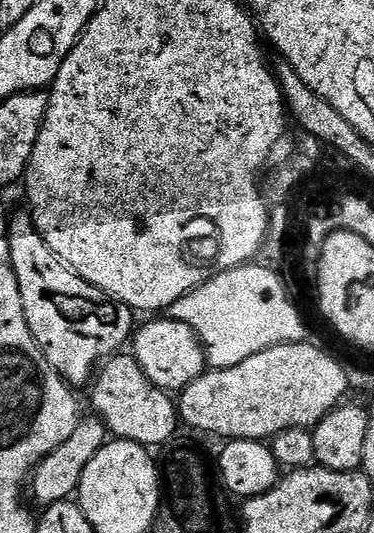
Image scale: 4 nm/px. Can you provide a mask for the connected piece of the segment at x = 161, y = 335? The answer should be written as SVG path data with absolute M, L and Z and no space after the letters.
M164 317L153 318L156 319L153 323L144 323L141 327L139 324L135 328L130 351L155 387L161 391L179 393L191 385L199 375L204 374L206 370L204 348L200 346L196 334L185 323L171 317L160 318Z

